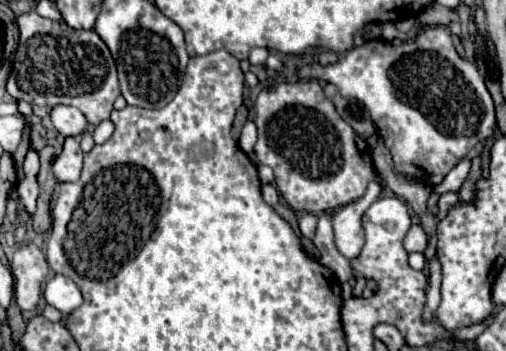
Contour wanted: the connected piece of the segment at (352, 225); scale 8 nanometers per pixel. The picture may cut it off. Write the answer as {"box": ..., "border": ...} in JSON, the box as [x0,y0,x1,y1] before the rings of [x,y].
{"box":[332,181,382,259],"border":[[[370,181],[368,191],[362,199],[356,199],[356,201],[336,209],[336,213],[332,215],[336,247],[344,257],[352,259],[360,253],[360,249],[364,245],[364,229],[362,229],[360,217],[364,215],[364,209],[368,209],[368,205],[380,197],[380,191],[382,191],[380,183]]]}

